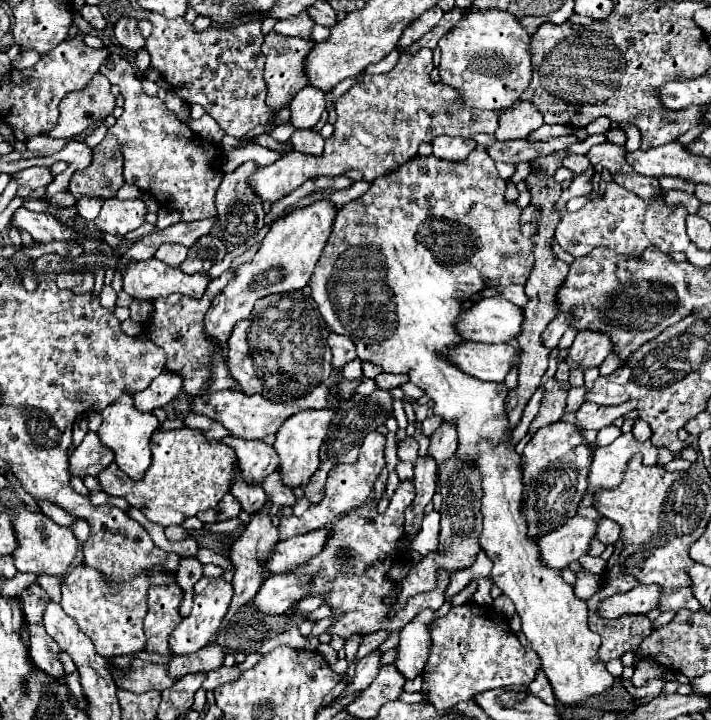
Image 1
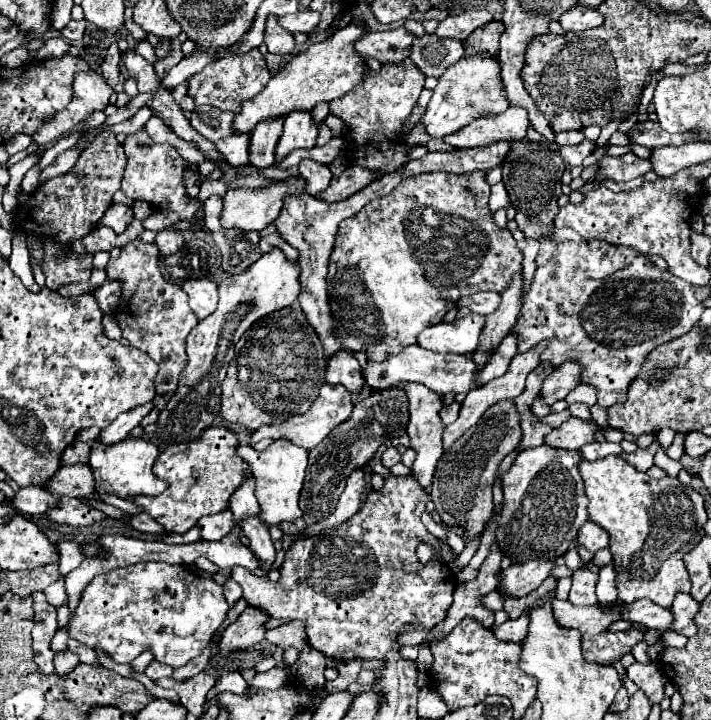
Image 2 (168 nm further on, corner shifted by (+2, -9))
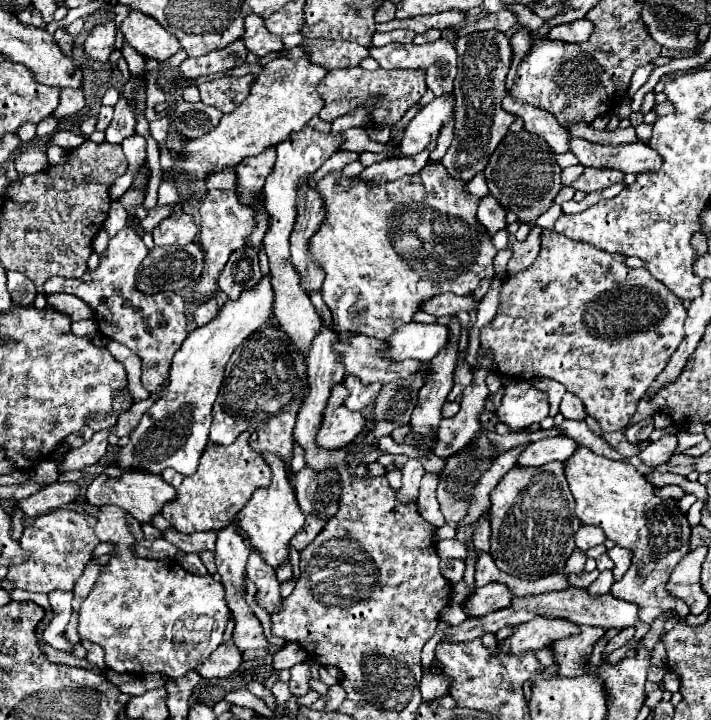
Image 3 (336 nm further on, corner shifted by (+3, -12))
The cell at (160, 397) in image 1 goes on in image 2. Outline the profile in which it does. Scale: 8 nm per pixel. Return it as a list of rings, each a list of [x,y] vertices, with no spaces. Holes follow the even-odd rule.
[[[149,401],[149,405],[141,405],[141,409],[129,409],[129,413],[121,413],[121,417],[117,417],[117,421],[113,421],[113,425],[109,425],[107,429],[101,431],[101,441],[105,443],[117,443],[123,441],[135,427],[139,427],[141,419],[145,415],[151,413],[153,409],[153,401]]]

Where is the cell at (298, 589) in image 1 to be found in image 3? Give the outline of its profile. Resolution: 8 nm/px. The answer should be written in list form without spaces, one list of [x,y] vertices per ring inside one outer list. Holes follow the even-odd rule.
[[[230,642],[220,644],[212,656],[208,660],[204,660],[204,664],[200,664],[200,668],[196,668],[196,672],[202,678],[226,678],[230,676],[238,666],[242,664],[240,658],[240,650]]]

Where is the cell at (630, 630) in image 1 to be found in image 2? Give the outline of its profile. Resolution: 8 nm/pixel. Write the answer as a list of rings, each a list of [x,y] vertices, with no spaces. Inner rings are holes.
[[[629,629],[629,631],[619,631],[619,633],[607,631],[597,637],[583,635],[583,657],[599,665],[613,665],[625,653],[631,653],[631,649],[639,641],[643,641],[643,633],[639,629]]]

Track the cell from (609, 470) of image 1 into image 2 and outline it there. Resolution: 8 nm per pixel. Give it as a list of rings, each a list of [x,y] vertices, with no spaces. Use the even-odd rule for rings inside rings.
[[[651,443],[647,449],[637,449],[635,453],[621,453],[622,457],[628,463],[631,463],[638,471],[647,472],[653,467],[653,455],[659,449],[659,443]]]

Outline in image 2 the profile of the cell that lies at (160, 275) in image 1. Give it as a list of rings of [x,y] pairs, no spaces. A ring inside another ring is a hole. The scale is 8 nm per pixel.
[[[189,279],[181,283],[181,289],[189,295],[191,309],[199,319],[209,317],[217,307],[217,285],[211,279]]]

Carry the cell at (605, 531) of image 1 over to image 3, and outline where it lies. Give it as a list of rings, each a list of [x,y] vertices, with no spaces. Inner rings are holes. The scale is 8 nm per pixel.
[[[582,524],[574,538],[576,538],[576,546],[582,552],[586,552],[586,550],[590,550],[590,548],[594,548],[594,546],[604,542],[604,532],[600,528],[596,528],[596,526],[584,526]]]

